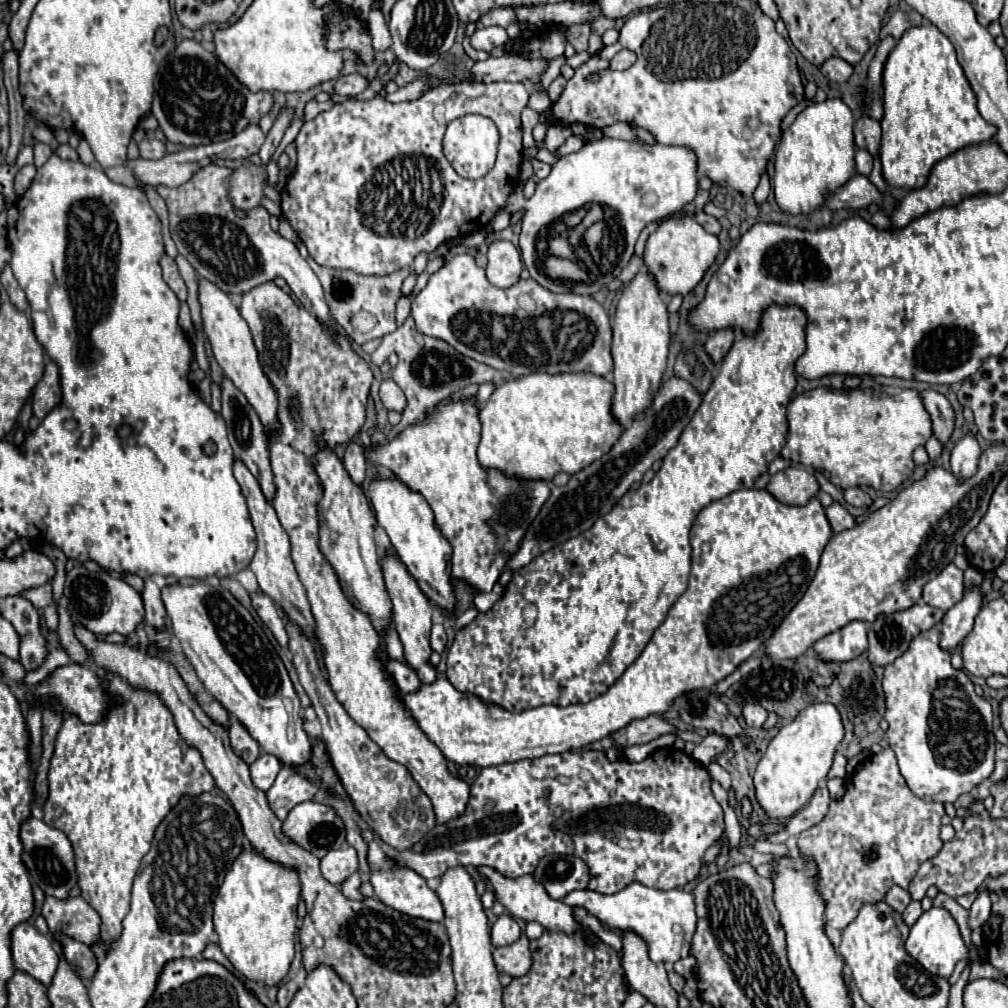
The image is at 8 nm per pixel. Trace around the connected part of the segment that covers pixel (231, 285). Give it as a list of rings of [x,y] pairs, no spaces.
[[[212,163],[202,167],[188,183],[176,189],[164,185],[156,187],[158,195],[166,201],[170,213],[170,235],[178,247],[178,253],[192,263],[200,277],[218,285],[224,293],[246,293],[272,281],[276,275],[284,277],[300,305],[324,327],[332,329],[334,321],[316,273],[310,269],[306,259],[302,259],[292,241],[270,229],[268,211],[264,207],[246,211],[246,219],[238,219],[234,215],[234,205],[228,201],[230,173],[232,169]]]

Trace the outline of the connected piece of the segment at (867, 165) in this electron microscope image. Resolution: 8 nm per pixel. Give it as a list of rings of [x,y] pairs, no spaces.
[[[858,149],[856,151],[856,173],[868,177],[870,171],[872,171],[872,157],[870,157],[870,153]]]

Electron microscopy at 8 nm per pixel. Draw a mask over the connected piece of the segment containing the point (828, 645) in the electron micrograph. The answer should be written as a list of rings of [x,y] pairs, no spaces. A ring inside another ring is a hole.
[[[850,621],[842,629],[818,639],[814,643],[814,651],[824,661],[850,661],[868,649],[866,639],[866,623]]]

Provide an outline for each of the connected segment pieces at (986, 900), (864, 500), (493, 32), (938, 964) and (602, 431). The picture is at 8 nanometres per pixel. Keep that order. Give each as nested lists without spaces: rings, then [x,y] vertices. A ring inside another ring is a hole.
[[[984,891],[984,893],[980,893],[980,895],[976,897],[976,901],[974,901],[974,905],[972,905],[970,913],[968,913],[968,927],[970,927],[970,931],[982,927],[982,925],[988,921],[990,913],[992,913],[992,899],[990,899],[990,895]]]
[[[860,487],[846,489],[846,491],[844,491],[844,499],[846,499],[846,503],[852,505],[852,507],[870,507],[870,505],[872,505],[872,497],[870,497],[866,491],[862,491]]]
[[[482,27],[472,35],[472,47],[490,53],[494,47],[500,47],[508,41],[504,27]]]
[[[932,907],[930,911],[922,913],[922,917],[910,927],[910,935],[906,939],[906,951],[926,971],[930,971],[932,975],[938,975],[938,977],[946,977],[946,979],[952,975],[952,971],[960,959],[964,959],[964,961],[976,961],[978,959],[976,945],[974,943],[966,945],[962,935],[960,935],[956,919],[946,909],[938,909],[938,907]]]
[[[586,371],[556,375],[532,373],[510,379],[498,385],[484,409],[480,409],[482,439],[478,445],[478,461],[482,467],[496,467],[508,475],[526,479],[552,479],[560,471],[574,475],[606,455],[624,431],[624,425],[612,415],[612,397],[614,383]]]

